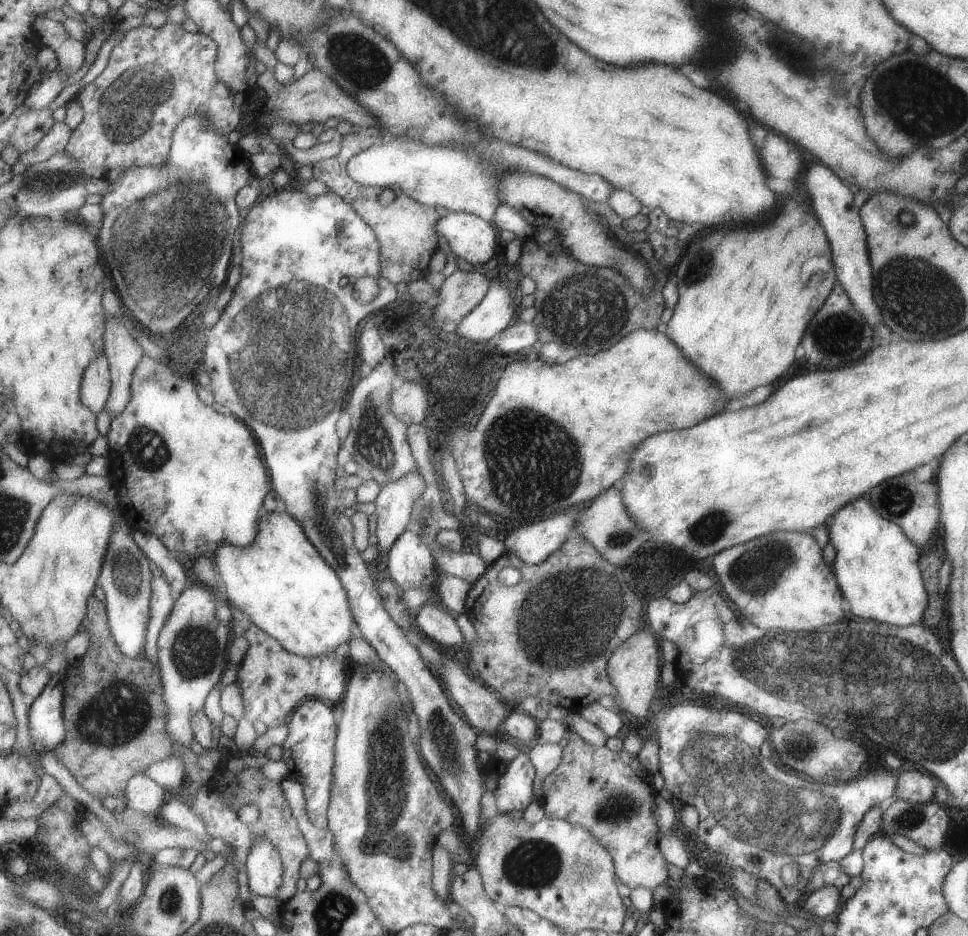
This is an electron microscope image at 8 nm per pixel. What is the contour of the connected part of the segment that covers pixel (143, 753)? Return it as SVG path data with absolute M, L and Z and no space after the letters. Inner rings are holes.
M96 595L89 602L88 618L84 621L82 631L90 633L91 643L83 656L84 660L76 662L76 672L63 680L67 692L65 715L69 733L68 740L55 753L79 779L79 783L94 796L102 800L113 796L126 798L132 778L144 773L150 765L174 755L175 740L169 730L170 714L163 674L160 666L147 654L132 658L122 650L111 627L108 605Z

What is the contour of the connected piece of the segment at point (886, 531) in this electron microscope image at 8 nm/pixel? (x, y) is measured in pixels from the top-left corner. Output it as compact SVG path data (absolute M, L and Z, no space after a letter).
M860 495L848 501L829 518L827 532L829 542L835 548L835 561L832 569L844 594L848 616L874 619L879 623L899 627L921 622L928 604L928 593L919 567L922 550L906 536L906 533L897 524L882 518L874 508L872 501L864 495Z

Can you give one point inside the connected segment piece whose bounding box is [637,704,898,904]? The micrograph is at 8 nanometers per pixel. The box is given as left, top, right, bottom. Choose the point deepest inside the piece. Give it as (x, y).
(710, 759)

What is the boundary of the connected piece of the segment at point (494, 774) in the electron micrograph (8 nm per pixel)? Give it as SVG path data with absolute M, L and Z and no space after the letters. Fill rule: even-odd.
M522 753L506 765L490 763L483 769L486 789L495 794L495 803L502 813L526 810L534 802L538 768L531 755Z

